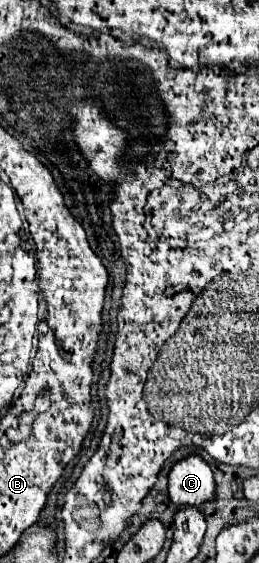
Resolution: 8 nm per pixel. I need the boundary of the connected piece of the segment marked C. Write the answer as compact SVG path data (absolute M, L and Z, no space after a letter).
M189 456L173 466L169 472L169 496L171 502L181 506L201 506L217 498L213 472L201 456Z

